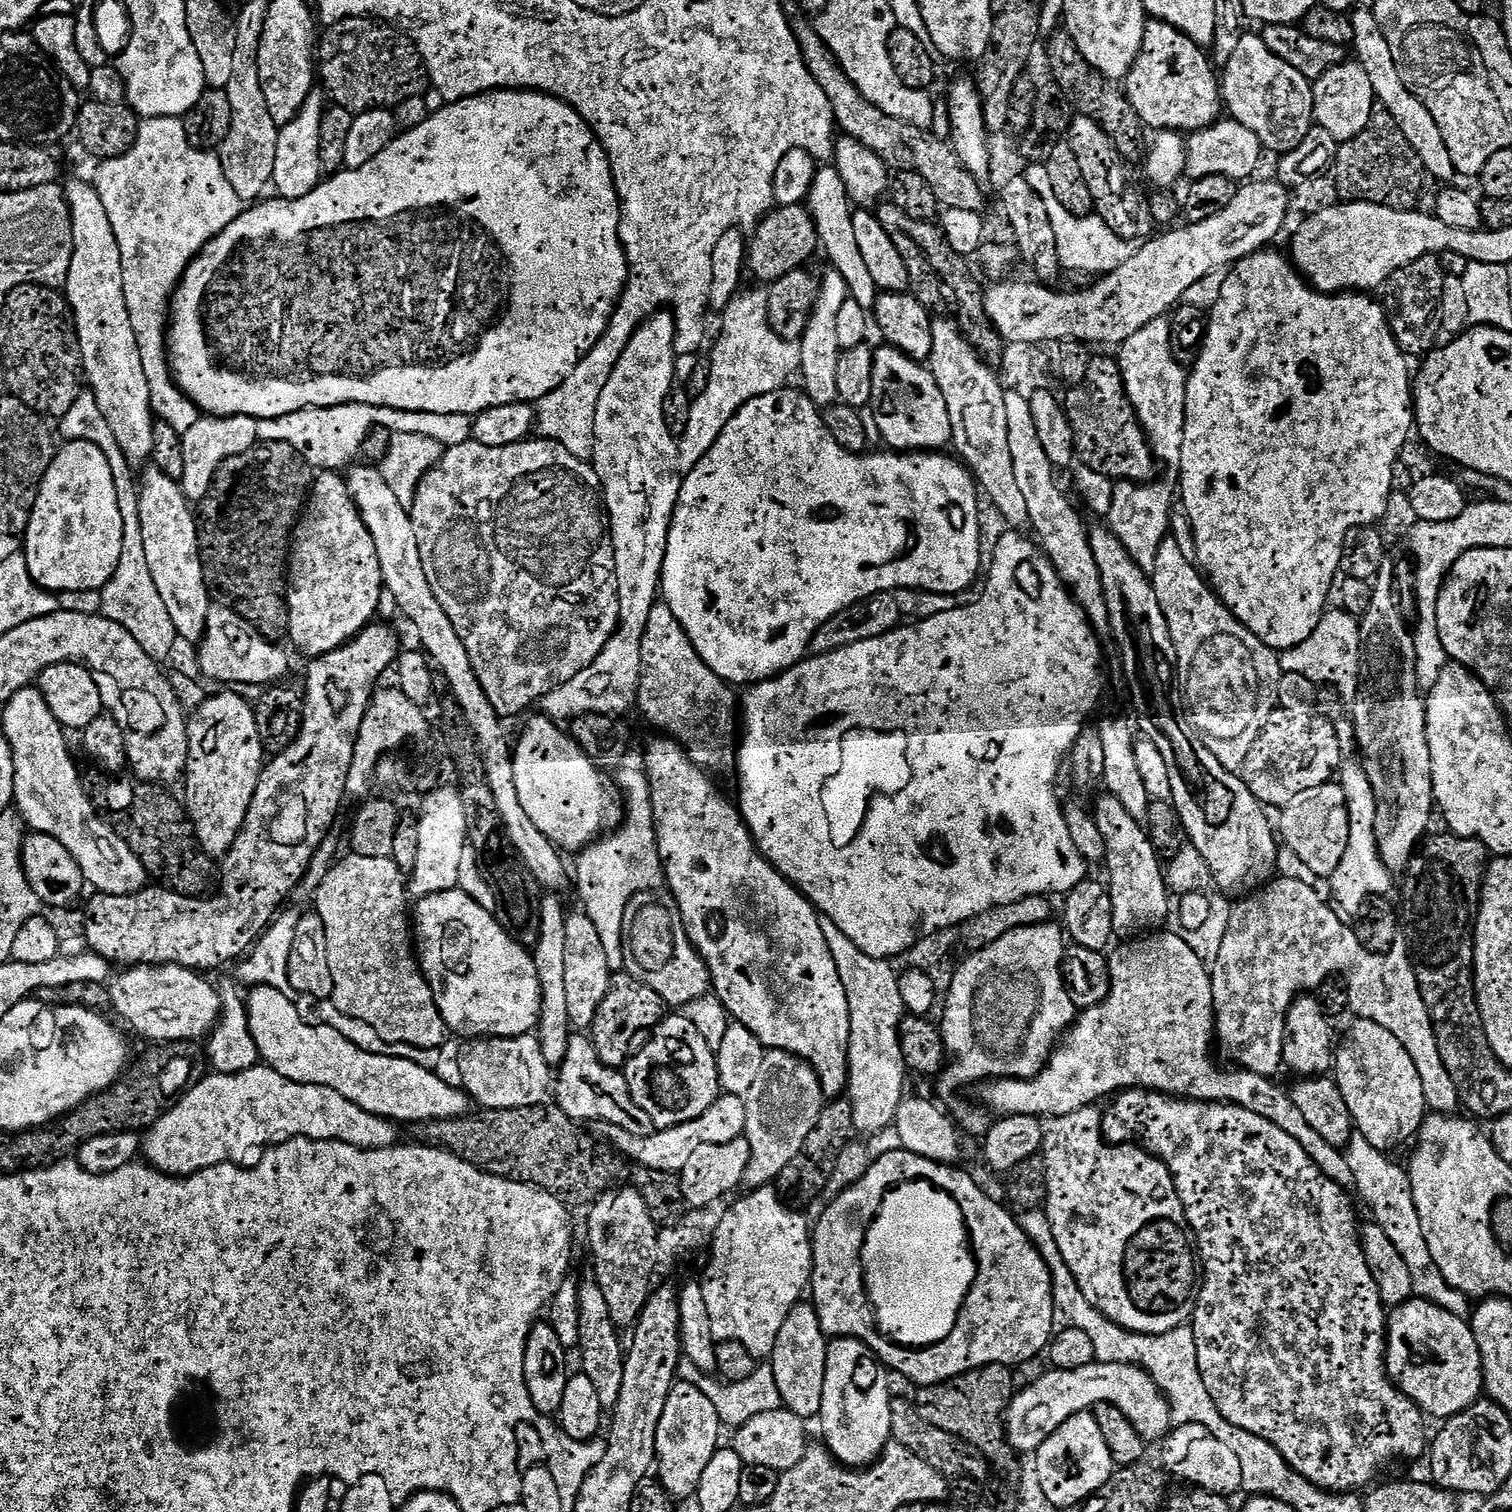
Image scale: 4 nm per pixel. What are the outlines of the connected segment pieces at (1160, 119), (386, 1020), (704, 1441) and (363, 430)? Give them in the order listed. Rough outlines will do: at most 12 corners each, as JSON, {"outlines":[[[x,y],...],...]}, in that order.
{"outlines":[[[1144,26],[1122,81],[1145,129],[1191,134],[1222,116],[1201,45]],[[348,854],[320,880],[331,1002],[381,1045],[446,1041],[406,872]],[[677,1382],[656,1439],[659,1483],[695,1497],[721,1447],[702,1390]],[[372,404],[304,408],[260,420],[316,470],[343,469],[374,426],[449,448],[473,417]]]}

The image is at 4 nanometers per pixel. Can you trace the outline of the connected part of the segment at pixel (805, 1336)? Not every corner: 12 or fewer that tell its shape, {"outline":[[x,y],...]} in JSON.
{"outline":[[816,1309],[790,1310],[770,1357],[783,1407],[822,1410],[829,1343]]}

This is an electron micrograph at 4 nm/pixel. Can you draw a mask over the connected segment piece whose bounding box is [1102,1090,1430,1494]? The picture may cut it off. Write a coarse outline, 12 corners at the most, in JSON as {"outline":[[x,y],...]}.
{"outline":[[1125,1090],[1222,1418],[1325,1492],[1423,1457],[1349,1189],[1234,1102]]}

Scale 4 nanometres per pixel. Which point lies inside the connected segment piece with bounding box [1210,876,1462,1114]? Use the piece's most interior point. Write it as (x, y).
(1283, 941)

